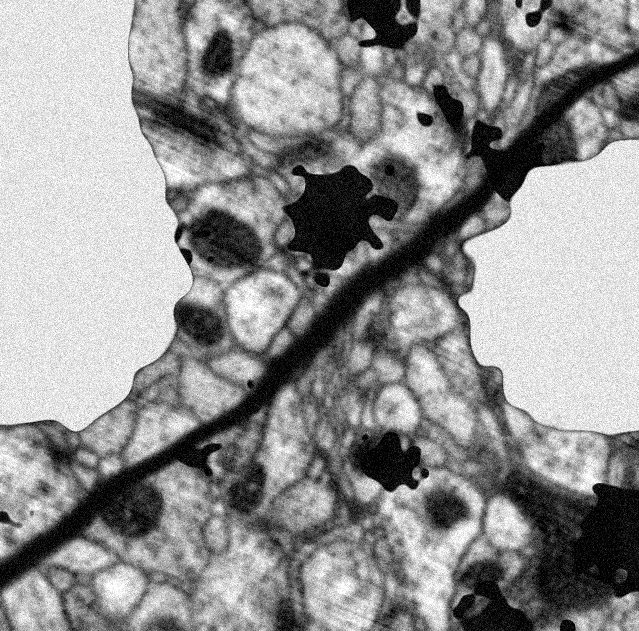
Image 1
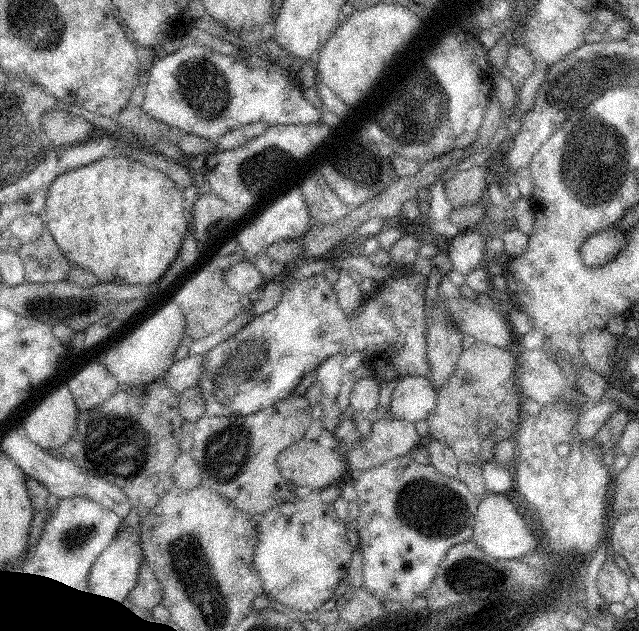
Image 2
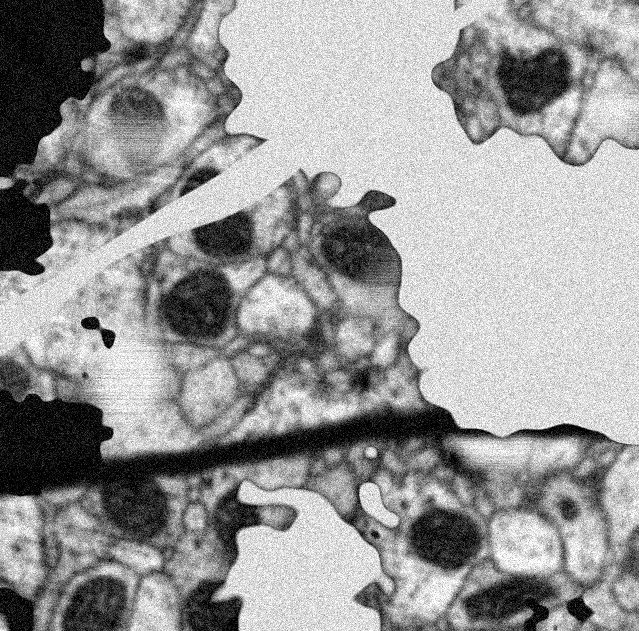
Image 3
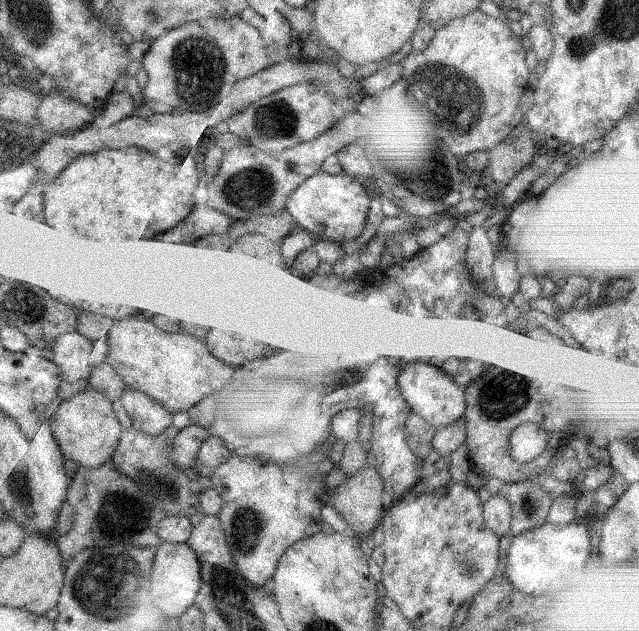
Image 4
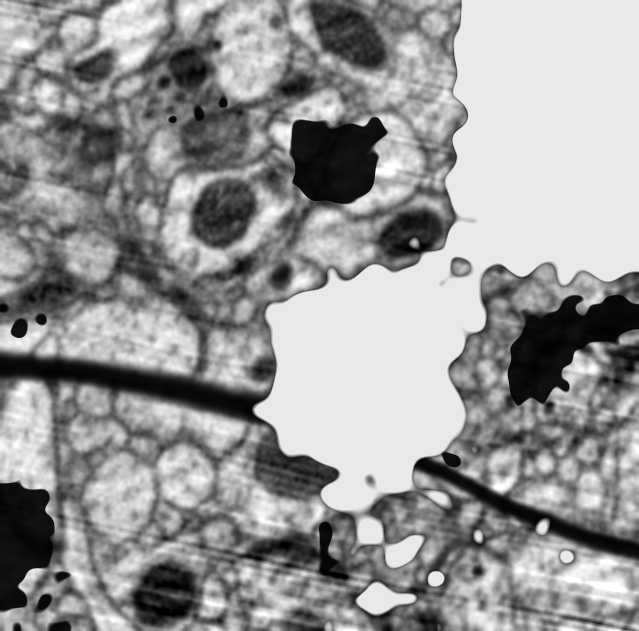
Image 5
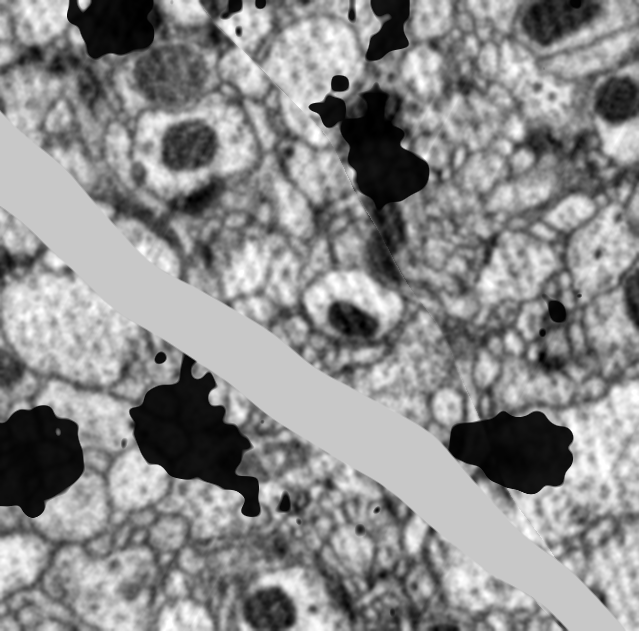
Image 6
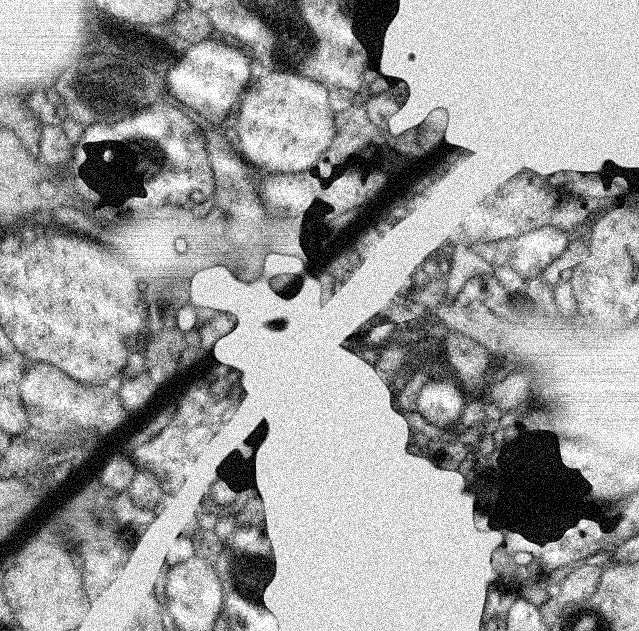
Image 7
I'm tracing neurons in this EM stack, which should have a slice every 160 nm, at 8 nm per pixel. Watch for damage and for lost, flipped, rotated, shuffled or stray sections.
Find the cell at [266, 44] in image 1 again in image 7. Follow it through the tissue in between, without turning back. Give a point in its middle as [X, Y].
[286, 123]

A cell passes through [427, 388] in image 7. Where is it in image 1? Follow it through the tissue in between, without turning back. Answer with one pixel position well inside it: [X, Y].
[397, 409]

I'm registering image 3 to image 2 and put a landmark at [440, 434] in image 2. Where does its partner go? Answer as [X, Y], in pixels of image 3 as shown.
[445, 445]

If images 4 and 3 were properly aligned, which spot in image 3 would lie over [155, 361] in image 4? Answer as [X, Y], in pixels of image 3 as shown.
[129, 443]

